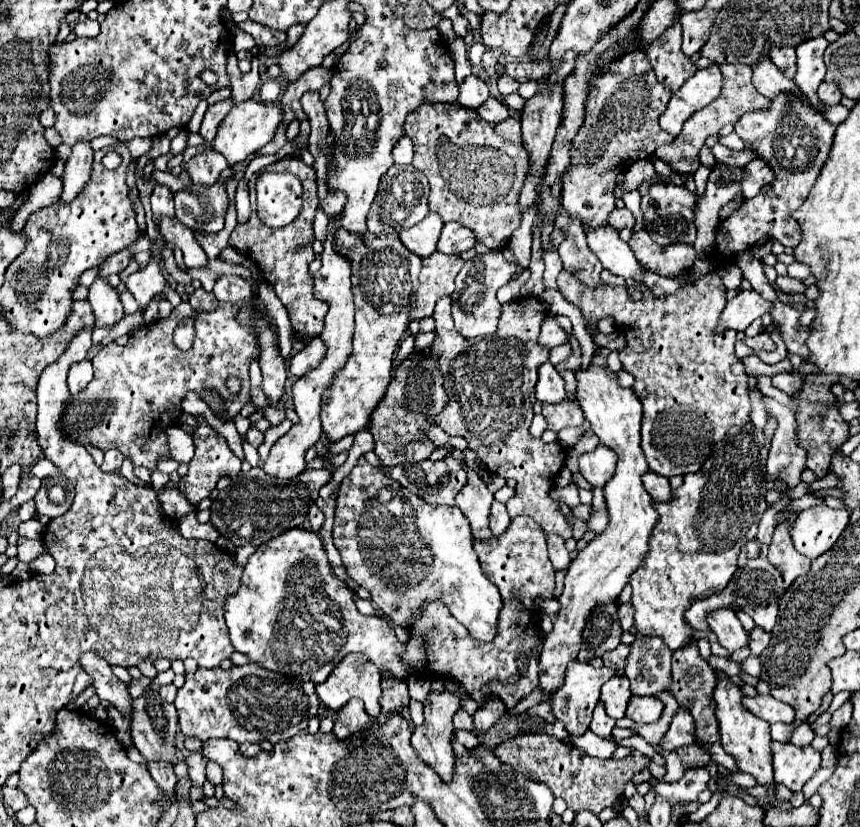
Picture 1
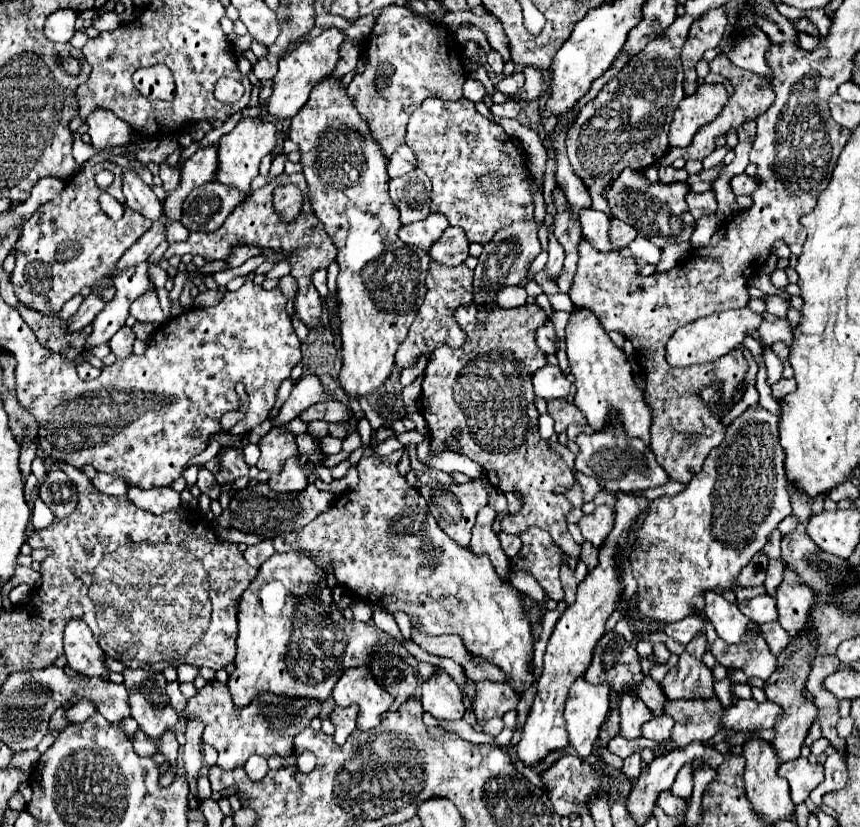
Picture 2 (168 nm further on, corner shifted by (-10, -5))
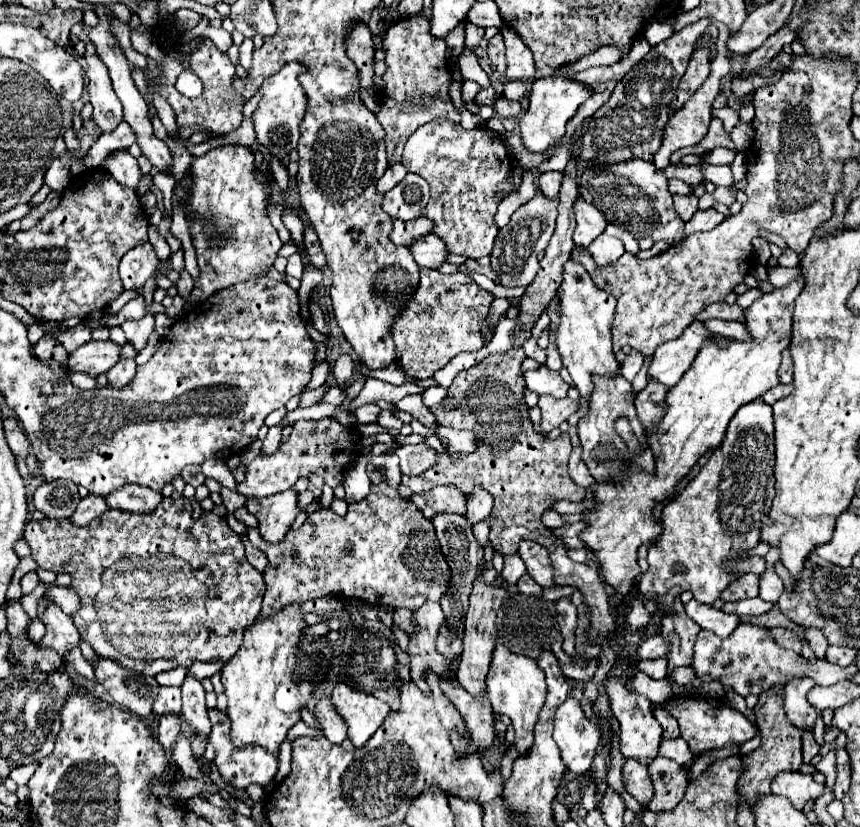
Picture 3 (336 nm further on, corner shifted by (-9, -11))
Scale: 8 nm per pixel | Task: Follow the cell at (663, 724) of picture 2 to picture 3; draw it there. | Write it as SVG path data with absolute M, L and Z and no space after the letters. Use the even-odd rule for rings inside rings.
M676 738L676 740L662 740L658 756L670 758L670 760L674 760L674 762L678 762L680 766L686 766L686 768L690 770L692 758L694 758L696 754L690 752L688 744L686 744L682 738Z

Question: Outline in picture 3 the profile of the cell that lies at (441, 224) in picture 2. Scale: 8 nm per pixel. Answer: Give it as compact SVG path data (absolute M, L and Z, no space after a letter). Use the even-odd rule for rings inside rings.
M424 216L410 220L410 222L392 218L392 224L394 224L392 242L396 246L408 246L408 244L412 244L412 240L416 240L416 236L424 236L424 234L432 232L432 222L424 220Z

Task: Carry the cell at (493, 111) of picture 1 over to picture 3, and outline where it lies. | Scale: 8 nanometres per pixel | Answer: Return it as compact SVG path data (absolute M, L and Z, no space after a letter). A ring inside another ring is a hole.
M504 94L496 100L494 104L494 110L500 114L500 116L518 116L520 114L520 102L512 102L508 98L504 98Z

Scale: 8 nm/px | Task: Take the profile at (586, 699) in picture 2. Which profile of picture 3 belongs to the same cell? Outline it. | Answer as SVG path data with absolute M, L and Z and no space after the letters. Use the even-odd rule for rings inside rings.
M568 696L556 710L554 740L566 768L576 776L584 776L596 756L600 730L586 720L580 704L572 696Z

